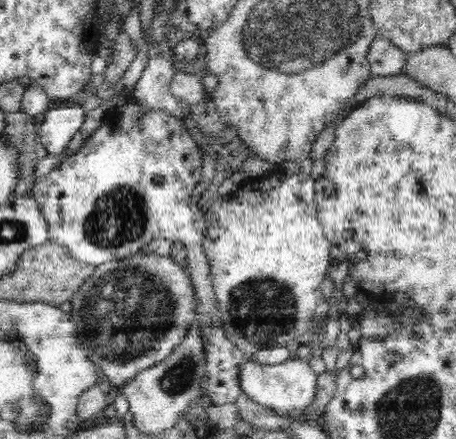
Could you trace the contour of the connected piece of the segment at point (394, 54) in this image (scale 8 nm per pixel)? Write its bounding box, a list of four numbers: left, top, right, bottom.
[367,36,407,77]

